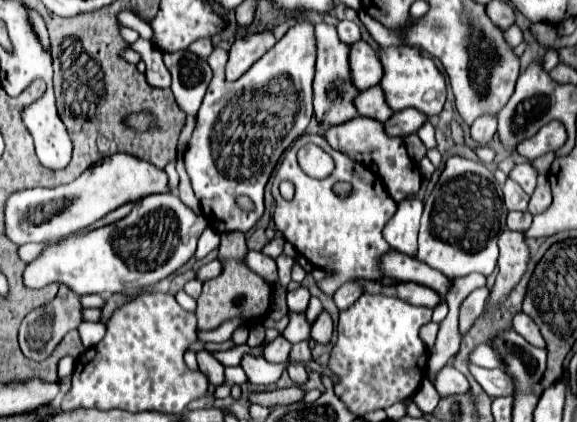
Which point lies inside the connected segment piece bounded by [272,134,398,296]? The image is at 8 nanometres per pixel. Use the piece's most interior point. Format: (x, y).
(344, 239)

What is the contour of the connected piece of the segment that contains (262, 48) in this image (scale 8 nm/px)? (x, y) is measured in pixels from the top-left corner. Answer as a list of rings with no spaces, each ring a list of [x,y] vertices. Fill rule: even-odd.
[[[272,30],[254,32],[238,38],[230,48],[230,58],[226,64],[226,80],[238,80],[250,66],[260,60],[276,44]]]

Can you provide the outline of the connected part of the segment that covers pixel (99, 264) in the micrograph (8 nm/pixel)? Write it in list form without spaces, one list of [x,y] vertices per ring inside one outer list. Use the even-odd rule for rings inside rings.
[[[150,194],[138,200],[132,212],[114,224],[72,232],[62,240],[50,242],[38,258],[26,264],[24,286],[40,290],[48,284],[64,284],[76,294],[114,294],[154,286],[194,256],[204,228],[206,220],[194,214],[176,194]]]

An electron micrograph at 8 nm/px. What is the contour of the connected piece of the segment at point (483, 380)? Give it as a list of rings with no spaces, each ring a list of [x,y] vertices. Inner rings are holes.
[[[476,364],[468,366],[474,380],[484,388],[484,392],[492,398],[496,396],[512,396],[512,378],[502,370],[488,370]]]

